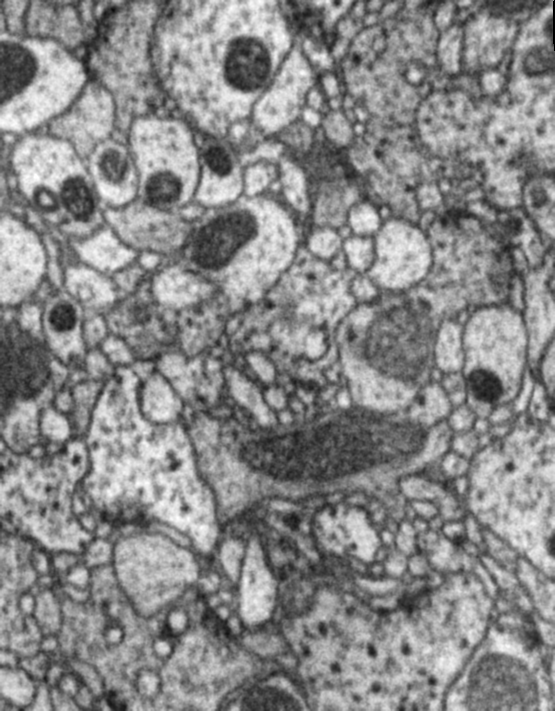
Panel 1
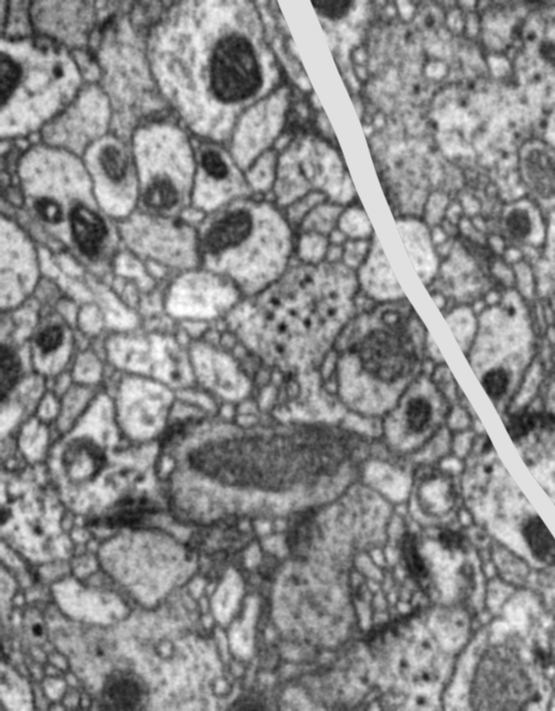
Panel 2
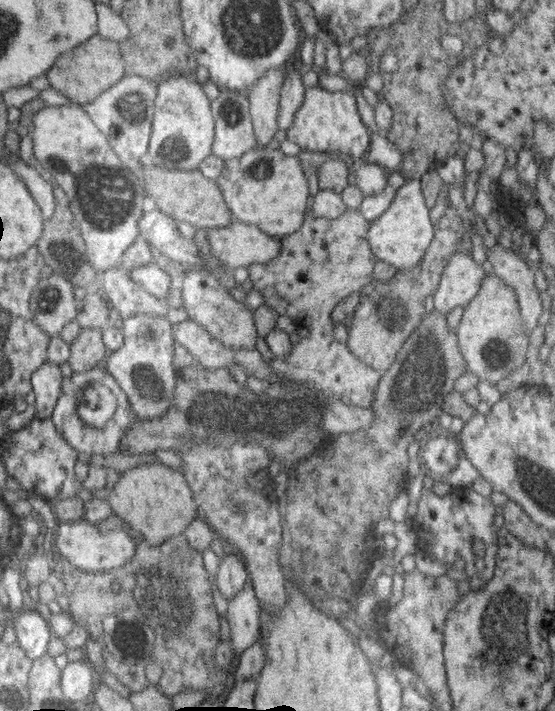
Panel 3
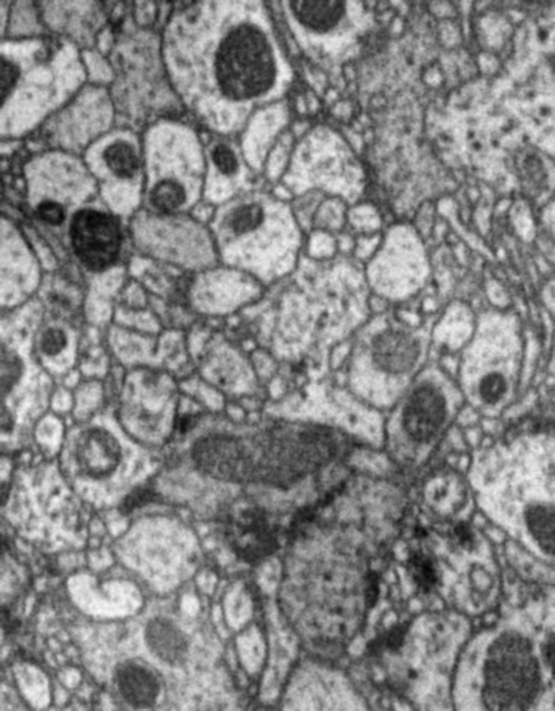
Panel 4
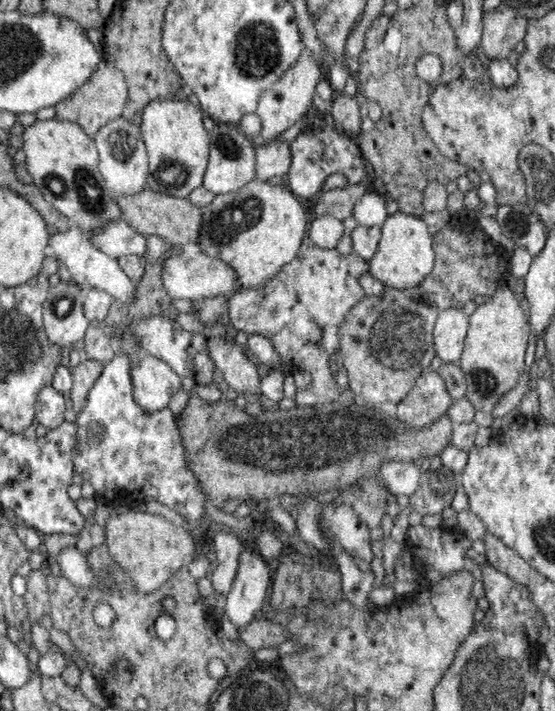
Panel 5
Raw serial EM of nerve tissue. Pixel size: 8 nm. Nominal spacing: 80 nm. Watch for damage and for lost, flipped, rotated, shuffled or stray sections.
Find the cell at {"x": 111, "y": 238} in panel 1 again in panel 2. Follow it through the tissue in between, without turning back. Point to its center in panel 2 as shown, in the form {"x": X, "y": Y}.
{"x": 124, "y": 263}

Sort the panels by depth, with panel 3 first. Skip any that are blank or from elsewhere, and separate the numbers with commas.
3, 4, 2, 5, 1

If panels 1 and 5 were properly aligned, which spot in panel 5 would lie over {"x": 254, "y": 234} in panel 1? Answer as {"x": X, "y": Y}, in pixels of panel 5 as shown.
{"x": 258, "y": 221}

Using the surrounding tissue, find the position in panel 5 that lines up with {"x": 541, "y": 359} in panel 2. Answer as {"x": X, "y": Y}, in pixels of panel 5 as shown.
{"x": 533, "y": 360}

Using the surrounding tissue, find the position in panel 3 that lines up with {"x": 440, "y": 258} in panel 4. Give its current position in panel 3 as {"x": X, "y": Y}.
{"x": 444, "y": 221}

